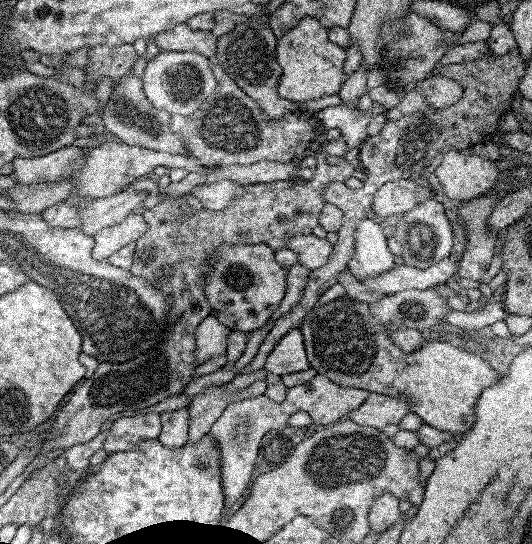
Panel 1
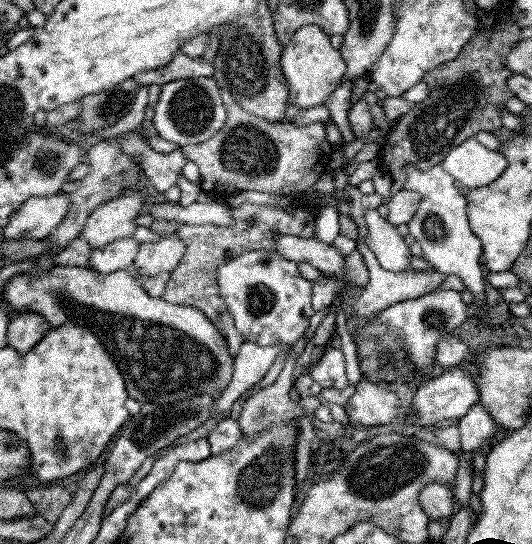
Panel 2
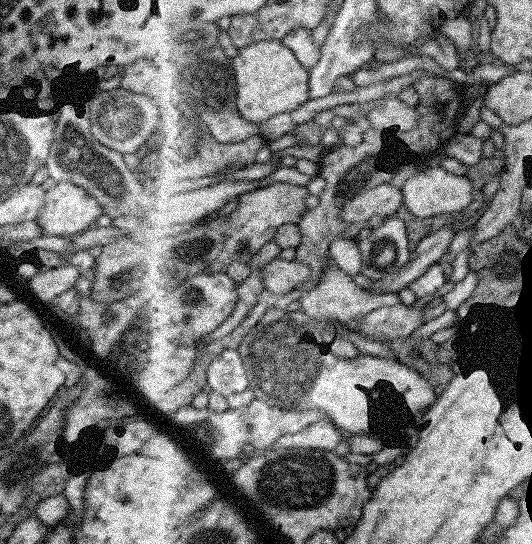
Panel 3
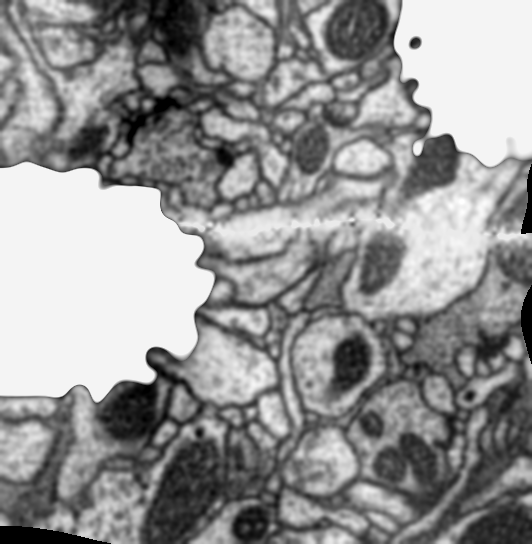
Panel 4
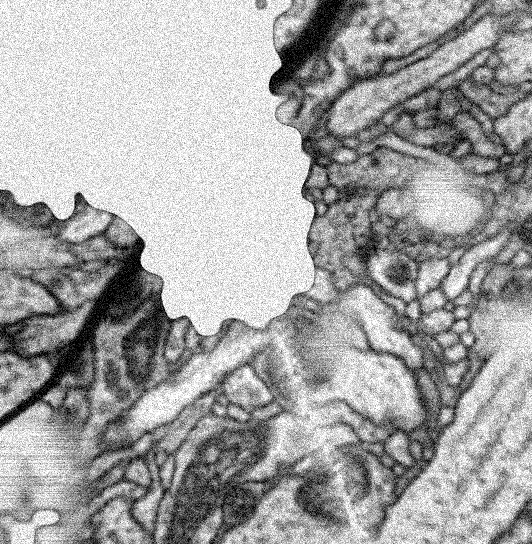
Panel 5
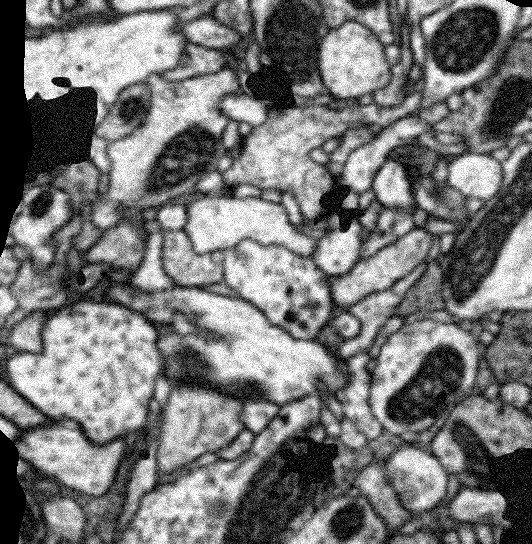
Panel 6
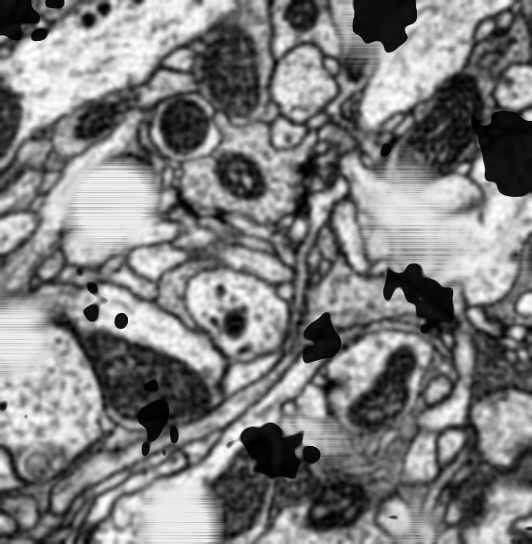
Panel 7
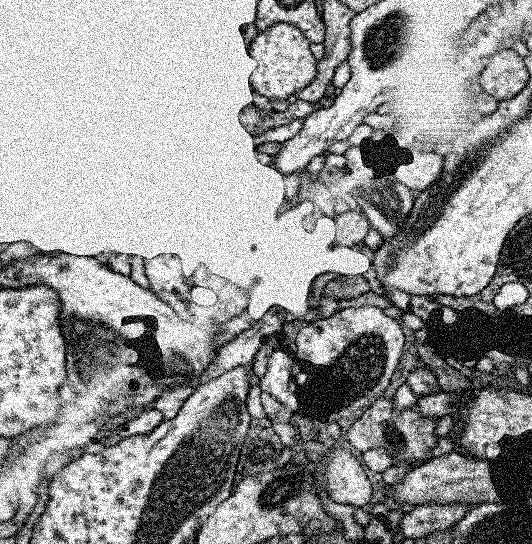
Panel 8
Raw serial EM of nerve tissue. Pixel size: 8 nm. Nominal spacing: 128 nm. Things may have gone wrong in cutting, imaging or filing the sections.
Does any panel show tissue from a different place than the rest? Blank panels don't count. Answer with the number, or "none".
none

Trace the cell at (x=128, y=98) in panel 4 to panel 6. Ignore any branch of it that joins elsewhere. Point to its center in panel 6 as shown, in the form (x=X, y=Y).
(x=232, y=137)

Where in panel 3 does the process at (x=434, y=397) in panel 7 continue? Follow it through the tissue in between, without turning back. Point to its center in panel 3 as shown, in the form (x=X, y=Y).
(x=344, y=349)

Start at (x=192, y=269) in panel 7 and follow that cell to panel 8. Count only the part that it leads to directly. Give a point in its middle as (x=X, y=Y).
(x=138, y=275)

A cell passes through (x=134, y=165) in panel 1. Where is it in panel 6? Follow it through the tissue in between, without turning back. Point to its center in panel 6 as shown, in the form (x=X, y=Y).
(x=123, y=248)

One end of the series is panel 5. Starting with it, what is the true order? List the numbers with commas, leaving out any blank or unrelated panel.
5, 3, 1, 2, 7, 8, 6, 4

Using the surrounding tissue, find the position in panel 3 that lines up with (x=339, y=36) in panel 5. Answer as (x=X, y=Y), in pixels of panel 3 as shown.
(x=353, y=30)

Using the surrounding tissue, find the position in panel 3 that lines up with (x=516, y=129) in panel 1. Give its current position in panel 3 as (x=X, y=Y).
(x=472, y=138)

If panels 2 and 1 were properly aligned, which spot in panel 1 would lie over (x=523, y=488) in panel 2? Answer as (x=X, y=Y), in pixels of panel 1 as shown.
(x=465, y=497)

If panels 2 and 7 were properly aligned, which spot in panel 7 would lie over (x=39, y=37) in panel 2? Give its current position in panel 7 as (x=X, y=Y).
(x=37, y=46)

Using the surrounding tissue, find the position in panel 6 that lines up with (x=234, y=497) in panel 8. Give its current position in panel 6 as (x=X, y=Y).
(x=320, y=515)

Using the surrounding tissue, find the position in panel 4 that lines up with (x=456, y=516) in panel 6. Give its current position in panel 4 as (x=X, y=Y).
(x=371, y=507)

